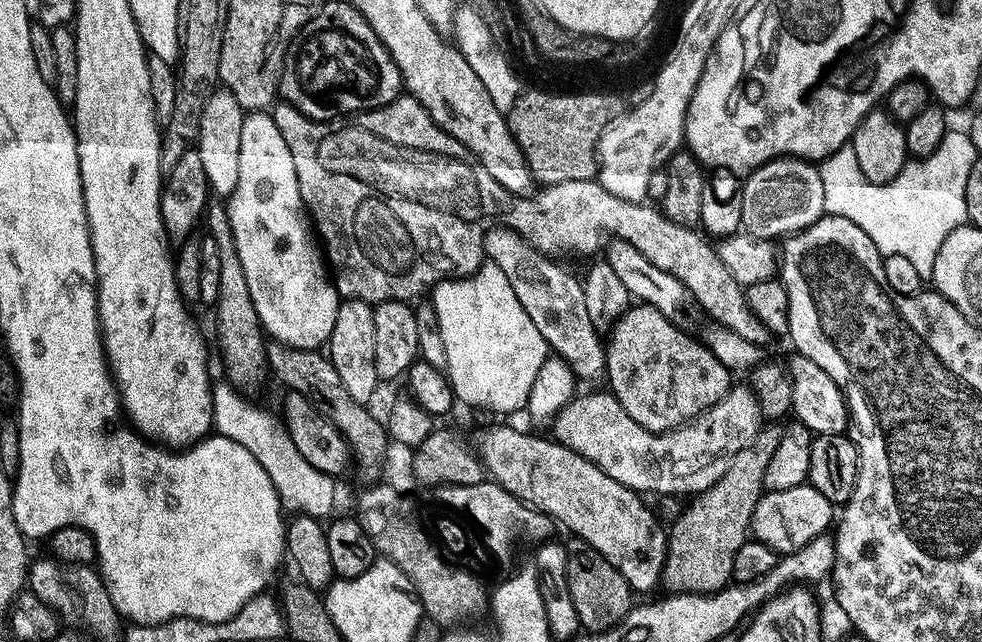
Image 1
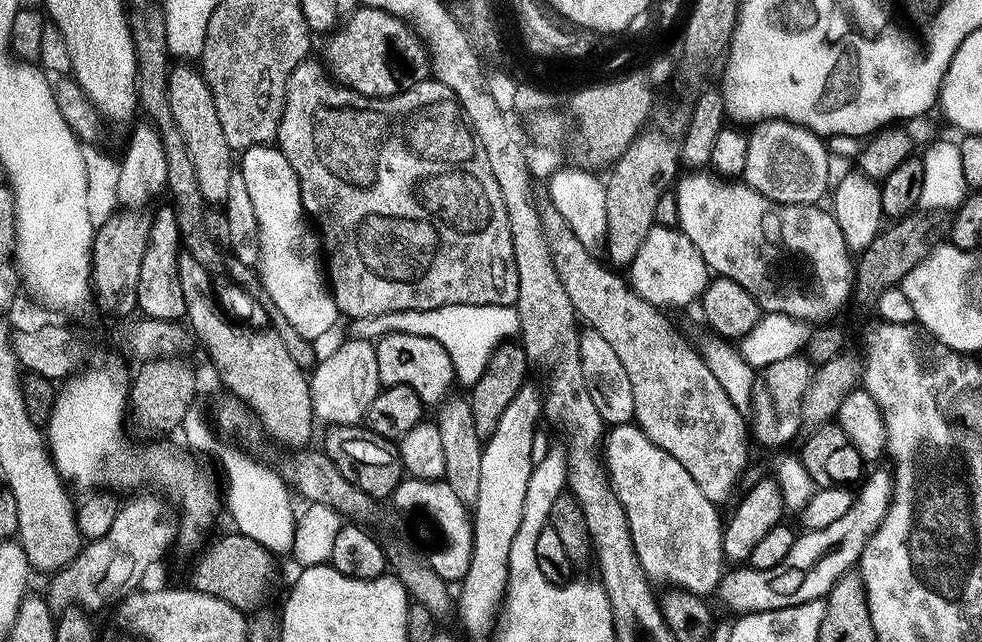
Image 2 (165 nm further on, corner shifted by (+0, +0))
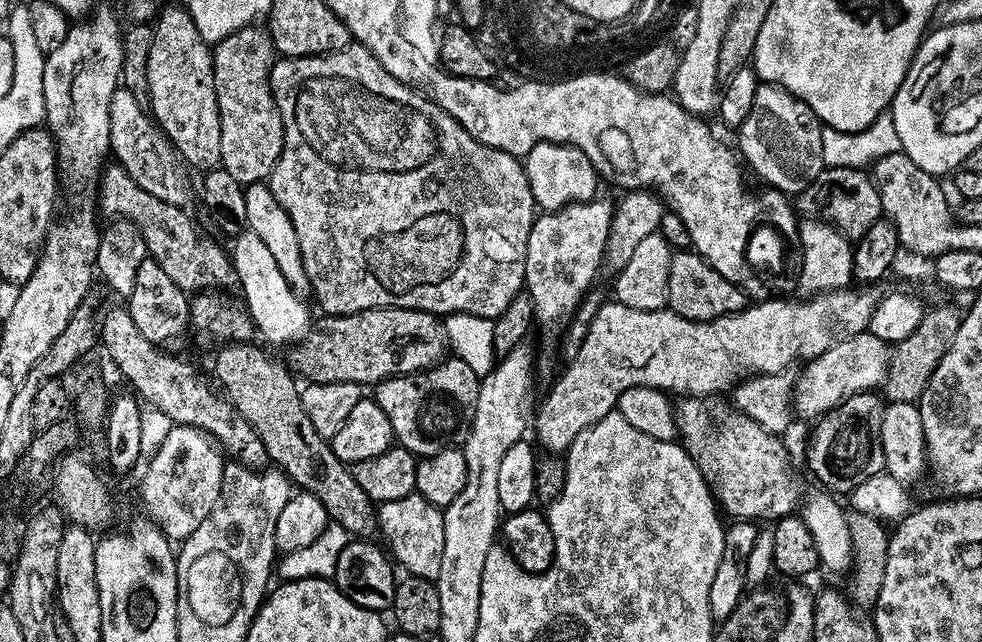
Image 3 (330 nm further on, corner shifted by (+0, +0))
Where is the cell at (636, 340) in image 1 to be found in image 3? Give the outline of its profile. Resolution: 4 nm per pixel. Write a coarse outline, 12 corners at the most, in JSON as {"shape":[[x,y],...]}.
{"shape":[[685,395],[676,430],[740,522],[797,511],[779,435]]}

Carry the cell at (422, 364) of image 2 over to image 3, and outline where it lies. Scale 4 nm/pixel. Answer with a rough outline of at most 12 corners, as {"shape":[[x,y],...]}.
{"shape":[[448,358],[375,385],[395,443],[463,445],[481,377]]}

